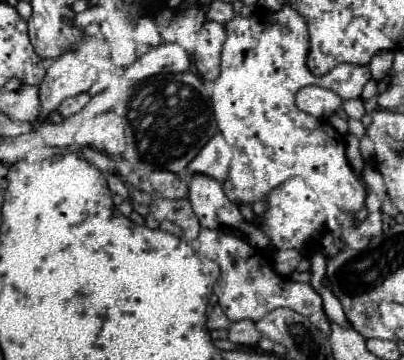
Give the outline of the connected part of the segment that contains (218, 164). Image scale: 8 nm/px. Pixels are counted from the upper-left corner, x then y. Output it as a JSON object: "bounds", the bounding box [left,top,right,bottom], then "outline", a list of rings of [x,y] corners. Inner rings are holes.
{"bounds":[189,133,231,181],"outline":[[[215,133],[205,147],[197,153],[197,157],[193,159],[193,163],[189,165],[189,171],[193,173],[205,173],[213,179],[225,181],[227,171],[229,171],[229,163],[231,163],[231,145],[223,139],[221,133]]]}

